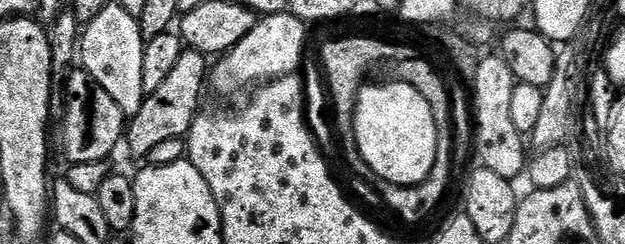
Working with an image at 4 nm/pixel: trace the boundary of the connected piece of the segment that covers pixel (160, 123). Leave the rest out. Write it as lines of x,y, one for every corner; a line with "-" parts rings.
185,49
174,63
173,70
170,71
165,82
158,87
157,91
145,96
145,101
138,111
138,115
129,120
125,130
125,142
131,153
147,158
154,147
158,147
163,140
174,138
185,138
193,122
197,120
197,111
200,107
202,89
206,87
208,79
209,64
207,56
196,49

